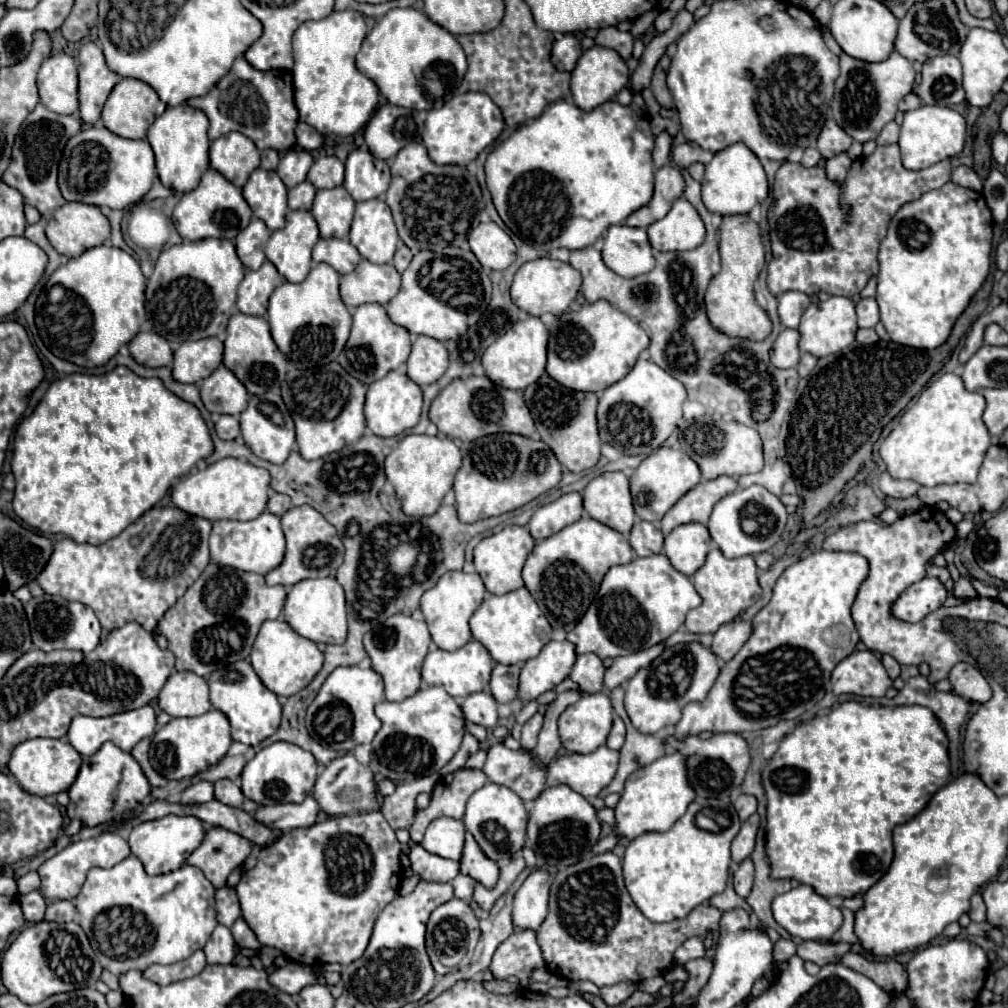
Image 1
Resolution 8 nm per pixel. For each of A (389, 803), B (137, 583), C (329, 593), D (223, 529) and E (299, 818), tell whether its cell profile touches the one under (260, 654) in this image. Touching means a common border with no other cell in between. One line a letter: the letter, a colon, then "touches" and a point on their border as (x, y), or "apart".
A: apart
B: apart
C: touches (299, 633)
D: apart
E: apart

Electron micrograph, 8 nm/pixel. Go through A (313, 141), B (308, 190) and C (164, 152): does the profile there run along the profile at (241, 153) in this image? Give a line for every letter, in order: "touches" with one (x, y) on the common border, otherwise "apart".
A: apart
B: apart
C: touches (208, 154)

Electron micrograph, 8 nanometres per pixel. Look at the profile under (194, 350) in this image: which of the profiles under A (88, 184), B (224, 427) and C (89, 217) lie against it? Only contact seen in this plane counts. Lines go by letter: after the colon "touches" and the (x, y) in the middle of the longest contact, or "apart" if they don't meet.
A: apart
B: apart
C: apart

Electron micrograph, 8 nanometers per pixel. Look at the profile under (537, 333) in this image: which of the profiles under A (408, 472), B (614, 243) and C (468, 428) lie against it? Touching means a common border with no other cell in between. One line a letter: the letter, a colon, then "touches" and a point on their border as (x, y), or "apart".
A: apart
B: apart
C: touches (503, 386)

